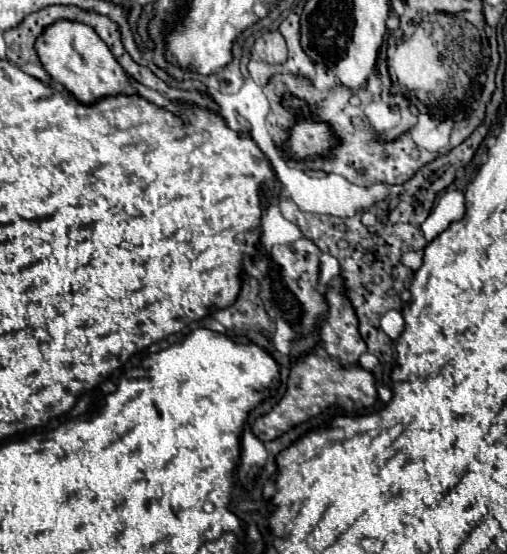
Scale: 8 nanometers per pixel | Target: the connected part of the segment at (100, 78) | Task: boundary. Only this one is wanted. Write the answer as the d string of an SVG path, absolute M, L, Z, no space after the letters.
M61 20L53 26L49 26L37 40L35 44L37 54L49 72L49 76L59 82L77 102L89 106L93 102L99 102L105 96L137 96L137 86L127 78L125 70L119 66L119 62L113 58L111 50L97 38L95 30L79 24L79 22L69 22Z

